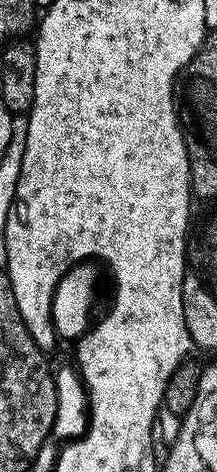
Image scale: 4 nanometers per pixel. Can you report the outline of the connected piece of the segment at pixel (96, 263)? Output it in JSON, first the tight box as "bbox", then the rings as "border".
{"bbox":[47,259,119,337],"border":[[[86,259],[76,263],[67,263],[63,271],[59,271],[59,279],[55,279],[55,287],[51,287],[51,295],[47,295],[47,323],[52,323],[56,337],[72,335],[78,337],[86,331],[93,333],[111,319],[111,311],[115,308],[115,291],[119,288],[119,275],[115,275],[115,263],[104,259]]]}

